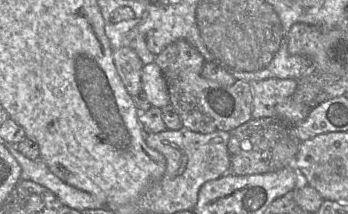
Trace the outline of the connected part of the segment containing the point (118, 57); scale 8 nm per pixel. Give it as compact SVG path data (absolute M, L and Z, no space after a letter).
M129 47L113 50L113 60L119 77L127 92L137 95L142 91L141 74L143 63L137 53Z

